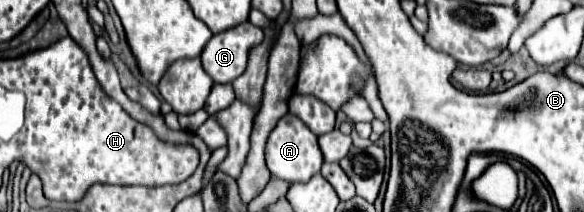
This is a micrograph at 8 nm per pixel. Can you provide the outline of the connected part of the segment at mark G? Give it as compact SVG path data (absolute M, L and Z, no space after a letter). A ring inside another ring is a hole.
M250 22L214 34L200 56L204 70L214 82L236 80L246 70L250 48L260 44L262 38L262 28Z

